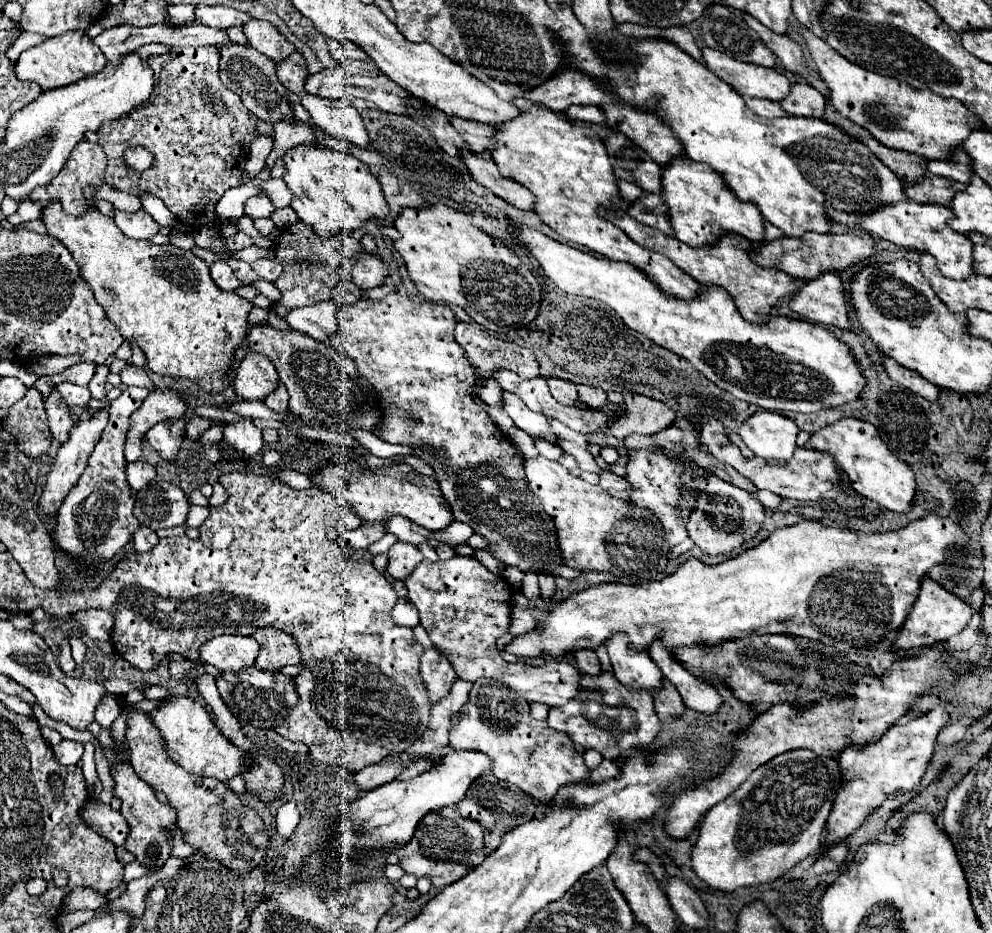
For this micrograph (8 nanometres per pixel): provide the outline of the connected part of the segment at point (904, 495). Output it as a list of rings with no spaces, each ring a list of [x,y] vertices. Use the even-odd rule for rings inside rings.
[[[843,416],[841,420],[835,420],[827,428],[813,432],[811,438],[805,442],[805,448],[829,452],[835,458],[835,462],[841,464],[839,468],[849,478],[849,484],[857,494],[877,502],[887,510],[895,510],[895,512],[909,510],[909,504],[915,494],[913,472],[907,468],[907,464],[901,464],[901,460],[891,454],[891,450],[883,444],[873,424]]]

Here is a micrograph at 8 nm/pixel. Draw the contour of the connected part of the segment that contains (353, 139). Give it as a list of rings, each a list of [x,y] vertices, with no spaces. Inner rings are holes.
[[[305,94],[301,104],[311,114],[313,124],[323,128],[337,140],[369,148],[369,136],[357,108],[349,100],[327,100],[319,96]]]

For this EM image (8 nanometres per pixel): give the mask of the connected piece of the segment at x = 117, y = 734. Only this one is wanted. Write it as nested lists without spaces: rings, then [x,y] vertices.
[[[121,714],[113,724],[111,724],[111,738],[125,742],[125,732],[127,732],[127,722],[125,722],[125,714]]]

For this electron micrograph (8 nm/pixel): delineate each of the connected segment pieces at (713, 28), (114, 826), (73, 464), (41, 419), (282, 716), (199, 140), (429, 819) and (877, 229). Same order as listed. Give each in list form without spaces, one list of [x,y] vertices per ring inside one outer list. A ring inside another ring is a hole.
[[[711,4],[705,12],[705,18],[701,22],[701,36],[703,42],[711,48],[719,48],[721,52],[725,52],[727,56],[735,58],[735,60],[743,60],[743,62],[751,62],[751,64],[759,64],[759,66],[767,66],[773,68],[775,66],[775,54],[761,42],[761,38],[757,36],[755,30],[751,30],[745,20],[741,18],[741,14],[737,10],[731,10],[723,4]]]
[[[87,800],[81,810],[81,818],[89,828],[93,828],[99,836],[111,840],[115,846],[121,846],[127,838],[129,828],[121,812],[115,812],[109,804],[103,804],[101,800]]]
[[[101,408],[97,412],[91,414],[89,420],[79,420],[75,424],[75,428],[71,430],[69,434],[69,440],[65,444],[61,444],[57,456],[55,456],[55,462],[53,462],[53,468],[47,476],[47,486],[45,486],[45,492],[41,496],[41,508],[47,512],[47,514],[55,514],[63,502],[63,498],[67,496],[67,492],[75,486],[75,482],[79,480],[79,476],[83,474],[85,466],[87,466],[87,458],[91,456],[95,444],[99,442],[105,426],[109,424],[109,408]]]
[[[29,388],[27,394],[9,408],[1,424],[3,430],[15,438],[17,450],[25,456],[37,458],[49,450],[51,432],[47,426],[47,412],[41,394],[35,388]]]
[[[249,666],[239,672],[221,672],[221,676],[215,680],[223,702],[229,706],[235,718],[241,724],[251,724],[255,728],[275,728],[283,724],[299,702],[293,678],[281,674],[279,670],[261,670],[257,666]]]
[[[187,46],[171,48],[171,52],[161,56],[151,56],[145,60],[155,76],[155,88],[151,98],[139,104],[131,114],[117,120],[103,122],[99,128],[99,144],[107,154],[105,182],[139,196],[141,192],[151,192],[161,198],[165,206],[175,214],[177,220],[191,228],[199,226],[221,226],[215,216],[215,204],[225,190],[241,184],[241,172],[249,158],[249,144],[257,136],[257,118],[241,104],[239,96],[225,88],[217,76],[219,70],[219,50],[215,46]],[[131,146],[141,146],[153,154],[153,164],[147,170],[133,170],[125,164],[125,150]]]
[[[447,806],[423,816],[413,838],[403,846],[393,848],[393,854],[399,858],[399,866],[405,872],[415,874],[417,878],[429,876],[433,886],[445,888],[447,884],[465,876],[465,864],[473,868],[483,860],[483,836],[477,834],[483,834],[483,828],[477,820],[461,816],[457,806]]]
[[[901,200],[895,204],[887,204],[883,208],[877,208],[875,212],[869,214],[853,214],[853,212],[839,212],[835,210],[829,202],[823,204],[825,206],[825,214],[831,222],[835,224],[843,224],[843,226],[861,226],[865,232],[875,234],[883,240],[889,240],[897,246],[905,246],[905,248],[917,248],[921,252],[929,252],[935,256],[937,260],[937,268],[941,270],[943,276],[947,278],[967,278],[973,274],[971,268],[971,260],[973,260],[973,244],[967,236],[951,230],[947,226],[947,220],[951,218],[951,208],[941,206],[941,204],[915,204],[911,200]]]

